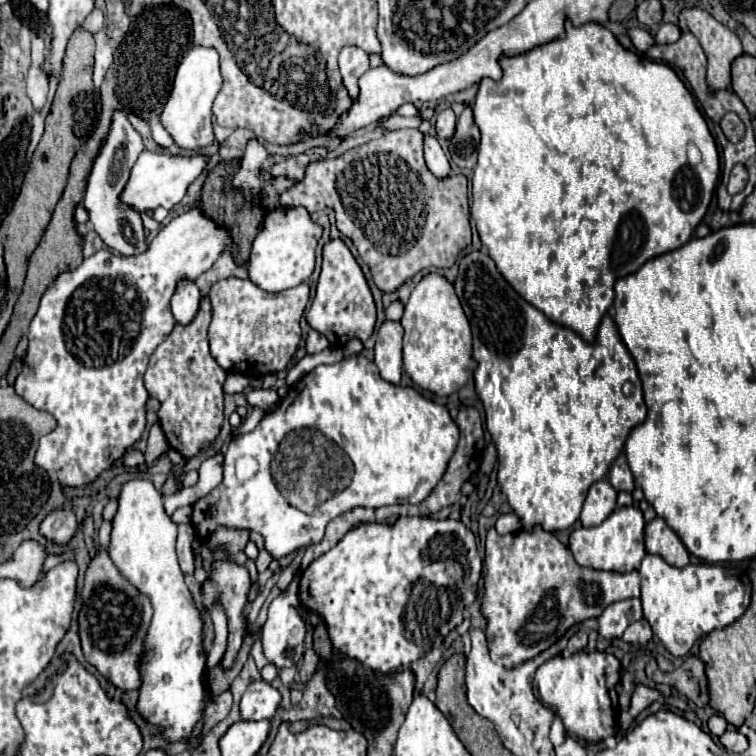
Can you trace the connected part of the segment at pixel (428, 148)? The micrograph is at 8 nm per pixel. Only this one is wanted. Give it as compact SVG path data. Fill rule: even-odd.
M430 134L424 136L424 154L426 154L428 168L436 178L446 178L450 174L450 162L448 162L446 154L442 152L438 140Z

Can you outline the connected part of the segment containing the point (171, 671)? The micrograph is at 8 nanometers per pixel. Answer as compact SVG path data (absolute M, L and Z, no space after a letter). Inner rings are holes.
M140 478L126 482L122 486L120 498L118 498L118 512L112 520L112 540L110 540L110 558L120 570L120 574L142 594L148 596L152 604L152 620L150 628L144 638L144 650L146 650L146 662L150 668L150 676L154 680L154 716L142 716L154 726L162 728L162 736L168 742L186 742L192 736L192 728L198 724L198 720L204 714L206 708L206 690L202 676L206 672L206 654L202 654L202 640L204 640L204 622L202 614L194 604L194 598L184 584L184 574L178 566L176 558L176 524L170 520L170 516L162 510L162 496L152 486L150 480Z

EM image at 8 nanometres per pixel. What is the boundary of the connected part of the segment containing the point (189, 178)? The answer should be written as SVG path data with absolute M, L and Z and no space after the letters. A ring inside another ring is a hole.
M144 150L130 174L130 180L122 192L122 202L128 206L134 206L138 212L154 210L158 206L164 206L166 210L172 210L186 194L186 188L202 174L206 164L210 162L208 154L162 154L162 152L150 152Z

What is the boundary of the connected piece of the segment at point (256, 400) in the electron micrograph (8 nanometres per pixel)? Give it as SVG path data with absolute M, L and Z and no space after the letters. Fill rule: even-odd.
M270 388L270 390L248 390L248 392L244 392L244 398L250 406L260 406L266 412L272 412L280 402L274 388Z

